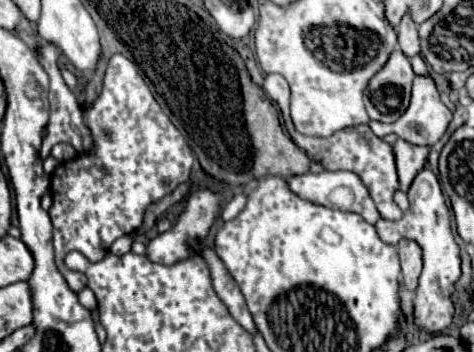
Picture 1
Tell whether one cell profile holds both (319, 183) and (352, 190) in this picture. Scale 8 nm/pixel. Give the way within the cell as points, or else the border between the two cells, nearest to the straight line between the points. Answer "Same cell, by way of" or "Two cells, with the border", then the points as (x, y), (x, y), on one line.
Same cell, by way of (353, 182)

